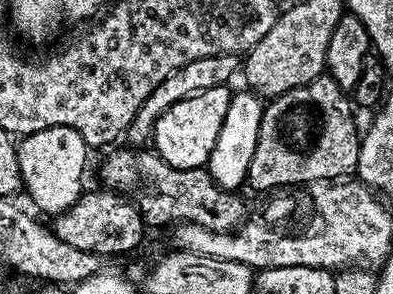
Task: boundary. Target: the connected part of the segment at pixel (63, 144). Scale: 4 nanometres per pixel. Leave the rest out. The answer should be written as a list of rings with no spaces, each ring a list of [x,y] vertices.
[[[50,127],[43,129],[37,133],[27,134],[19,142],[16,154],[18,155],[18,167],[20,168],[20,179],[23,188],[28,189],[28,193],[32,196],[32,201],[47,215],[55,215],[57,213],[65,213],[70,206],[80,198],[82,186],[80,180],[84,177],[84,164],[88,161],[88,153],[90,146],[82,139],[82,135],[78,135],[78,131],[74,131],[70,127]]]

